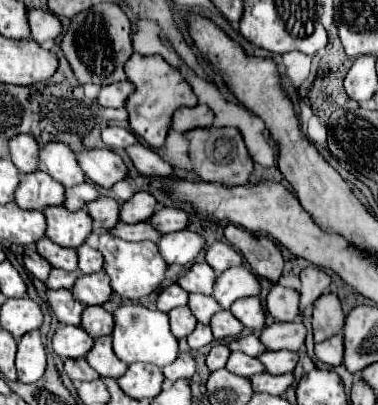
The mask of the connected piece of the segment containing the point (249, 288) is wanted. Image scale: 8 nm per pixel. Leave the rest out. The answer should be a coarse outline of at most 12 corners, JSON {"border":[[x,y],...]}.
{"border":[[247,267],[217,277],[213,297],[229,309],[241,297],[259,297],[259,277]]}

